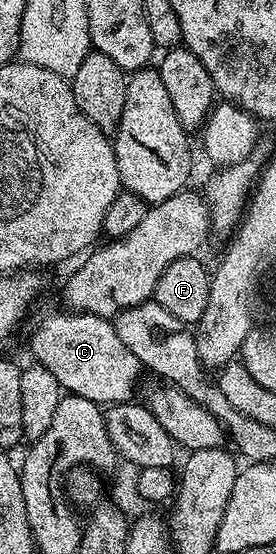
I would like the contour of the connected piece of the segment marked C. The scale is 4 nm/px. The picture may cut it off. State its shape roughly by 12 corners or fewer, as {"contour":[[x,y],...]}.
{"contour":[[61,310],[30,336],[69,395],[133,401],[142,363],[107,317]]}

